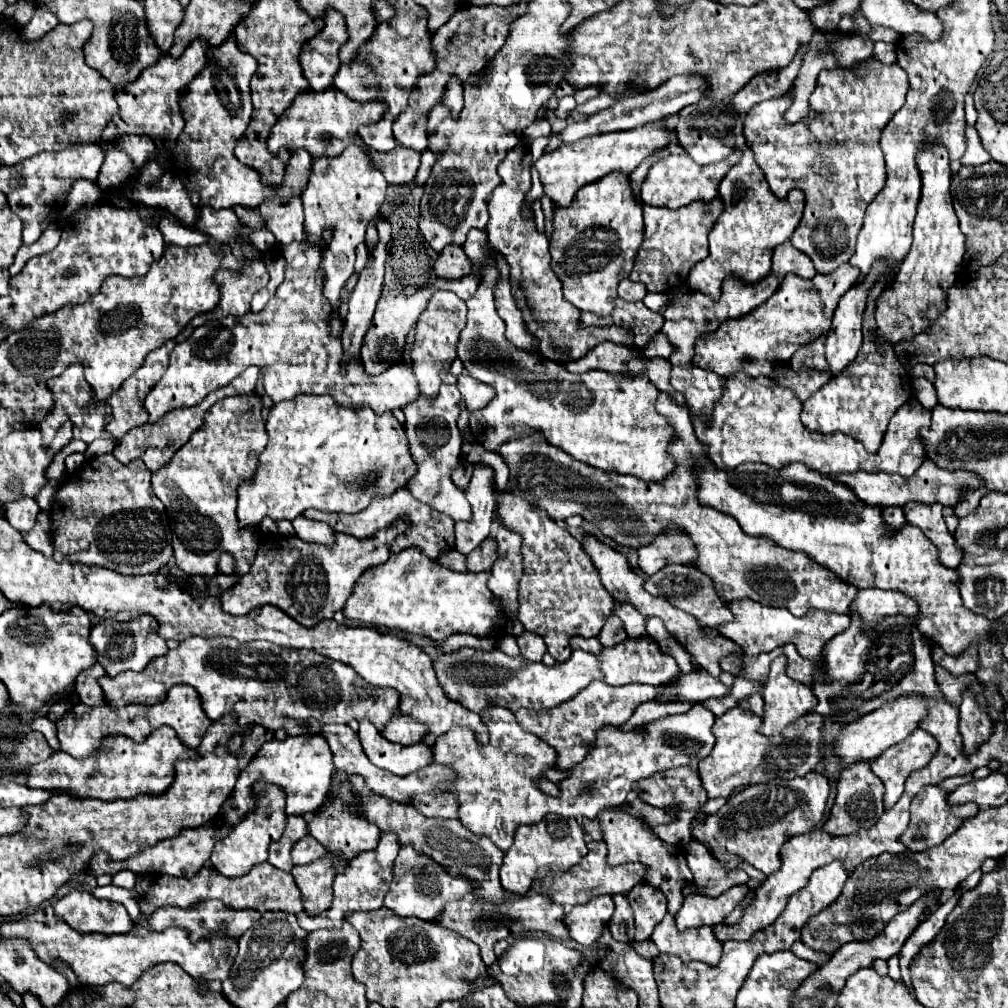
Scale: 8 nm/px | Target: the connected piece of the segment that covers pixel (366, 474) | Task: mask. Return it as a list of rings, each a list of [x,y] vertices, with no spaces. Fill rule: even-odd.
[[[301,394],[292,400],[274,404],[266,420],[266,432],[268,444],[258,458],[254,482],[242,484],[238,490],[240,526],[260,524],[264,516],[270,516],[272,520],[294,520],[308,508],[356,514],[364,510],[372,498],[392,496],[416,474],[416,464],[408,448],[406,432],[392,412],[376,416],[370,408],[342,408],[328,394]]]

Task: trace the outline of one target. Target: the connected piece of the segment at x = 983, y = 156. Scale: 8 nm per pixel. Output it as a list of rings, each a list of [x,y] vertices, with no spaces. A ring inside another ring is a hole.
[[[967,125],[966,136],[968,136],[968,150],[966,150],[968,154],[962,158],[962,162],[968,166],[980,166],[980,164],[990,162],[988,150],[980,144],[980,134],[975,127]]]

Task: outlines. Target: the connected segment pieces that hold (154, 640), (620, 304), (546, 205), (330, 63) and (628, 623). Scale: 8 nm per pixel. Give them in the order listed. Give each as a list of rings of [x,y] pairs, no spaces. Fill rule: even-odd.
[[[100,622],[92,628],[90,644],[94,646],[94,650],[98,654],[98,662],[104,666],[108,676],[116,676],[124,670],[140,672],[152,658],[168,652],[166,640],[162,640],[156,634],[148,636],[140,644],[138,642],[130,644],[118,632],[118,622],[108,622],[106,626],[104,626],[104,622]],[[106,626],[108,626],[110,634],[106,632]]]
[[[622,298],[616,300],[612,314],[596,316],[590,312],[582,312],[582,326],[620,326],[628,328],[634,334],[634,344],[644,348],[652,336],[656,336],[664,324],[664,316],[660,312],[652,312],[644,306],[644,302],[626,302]]]
[[[545,194],[540,201],[545,216],[545,235],[550,240],[553,232],[552,219],[554,214],[554,204]]]
[[[326,8],[324,28],[320,34],[310,38],[300,54],[300,64],[308,84],[314,92],[324,92],[332,88],[332,78],[340,68],[338,50],[348,40],[346,22],[340,12]]]
[[[614,602],[614,614],[624,622],[626,634],[630,638],[646,634],[646,618],[640,612],[636,612],[636,608],[632,608],[632,604]]]

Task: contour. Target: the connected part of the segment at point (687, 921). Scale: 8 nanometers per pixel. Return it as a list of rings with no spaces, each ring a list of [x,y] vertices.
[[[732,886],[730,890],[726,890],[716,898],[706,894],[690,894],[684,898],[684,904],[676,914],[676,926],[680,930],[692,926],[716,926],[734,910],[734,906],[744,896],[746,892],[742,892],[742,886]]]

